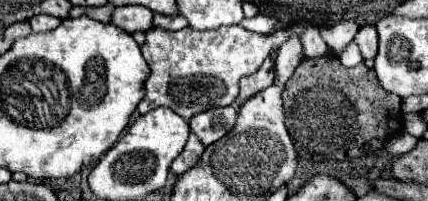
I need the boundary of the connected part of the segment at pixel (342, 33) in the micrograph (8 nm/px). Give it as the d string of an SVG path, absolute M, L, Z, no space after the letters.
M342 21L336 23L332 27L322 27L320 35L326 41L328 47L332 47L334 55L340 55L342 49L354 39L354 35L358 33L358 25L354 21Z

